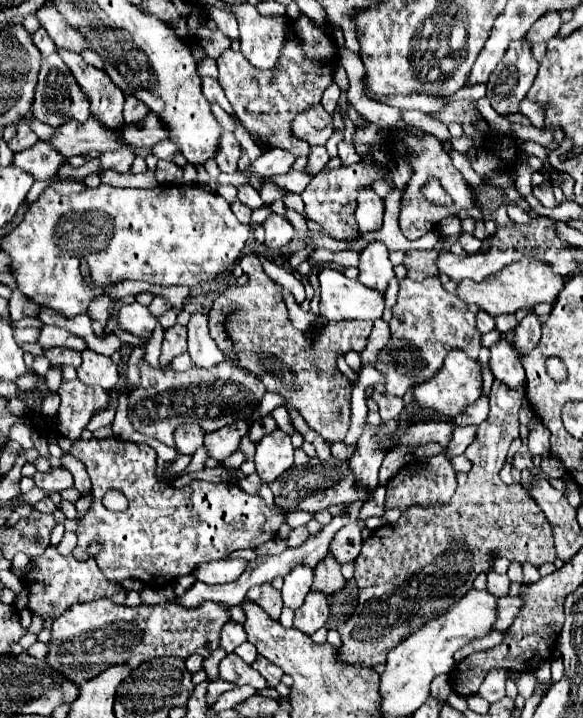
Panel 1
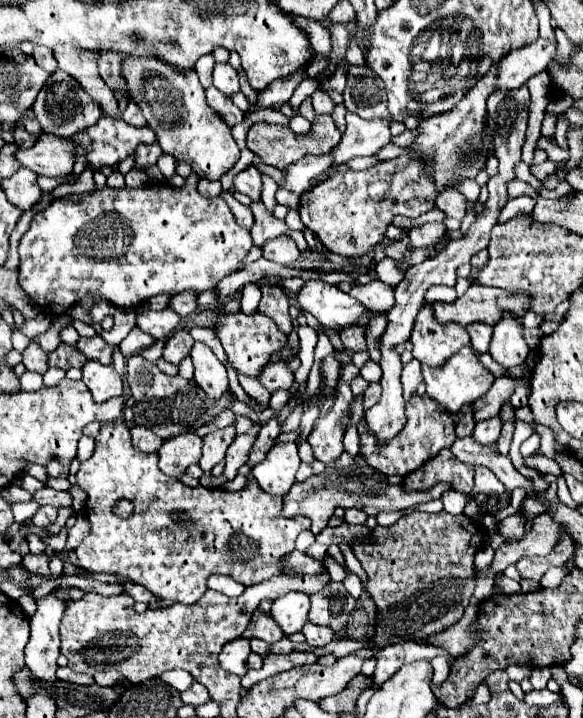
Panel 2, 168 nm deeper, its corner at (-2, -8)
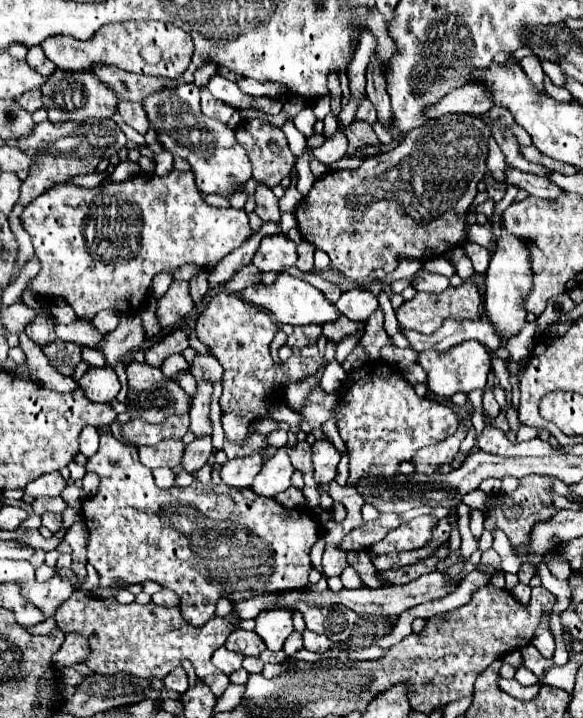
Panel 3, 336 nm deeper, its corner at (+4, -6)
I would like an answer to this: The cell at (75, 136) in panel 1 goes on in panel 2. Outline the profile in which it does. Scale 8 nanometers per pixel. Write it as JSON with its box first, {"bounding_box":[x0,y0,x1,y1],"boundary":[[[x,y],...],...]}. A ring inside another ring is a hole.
{"bounding_box":[17,135,75,177],"boundary":[[[41,135],[37,143],[29,149],[19,149],[17,159],[23,167],[29,167],[37,175],[45,177],[63,177],[67,171],[73,171],[75,145],[71,139]]]}

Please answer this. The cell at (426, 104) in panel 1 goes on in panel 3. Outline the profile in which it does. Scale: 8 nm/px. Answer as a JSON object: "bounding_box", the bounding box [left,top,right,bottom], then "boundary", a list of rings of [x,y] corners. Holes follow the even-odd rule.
{"bounding_box":[357,97,377,123],"boundary":[[[363,97],[359,101],[359,107],[357,107],[357,119],[363,119],[367,123],[375,123],[377,121],[377,115],[375,115],[375,107],[369,103],[367,97]]]}

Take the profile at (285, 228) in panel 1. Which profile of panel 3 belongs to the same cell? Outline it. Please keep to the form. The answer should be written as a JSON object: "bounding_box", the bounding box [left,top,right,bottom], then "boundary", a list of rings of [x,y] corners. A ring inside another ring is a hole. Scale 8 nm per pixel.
{"bounding_box":[253,235,297,273],"boundary":[[[269,235],[261,241],[261,247],[257,255],[253,257],[253,265],[261,271],[273,271],[281,273],[287,267],[293,267],[297,263],[297,249],[295,243],[283,235]]]}

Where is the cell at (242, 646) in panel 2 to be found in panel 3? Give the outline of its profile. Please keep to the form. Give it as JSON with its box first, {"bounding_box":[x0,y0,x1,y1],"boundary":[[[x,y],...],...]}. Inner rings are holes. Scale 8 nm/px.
{"bounding_box":[213,647,243,675],"boundary":[[[221,647],[221,649],[217,649],[217,651],[213,653],[213,665],[215,665],[219,671],[223,671],[225,675],[231,675],[233,671],[241,669],[241,661],[243,661],[241,655],[237,655],[237,653],[233,653],[233,651],[227,651],[225,647]]]}

